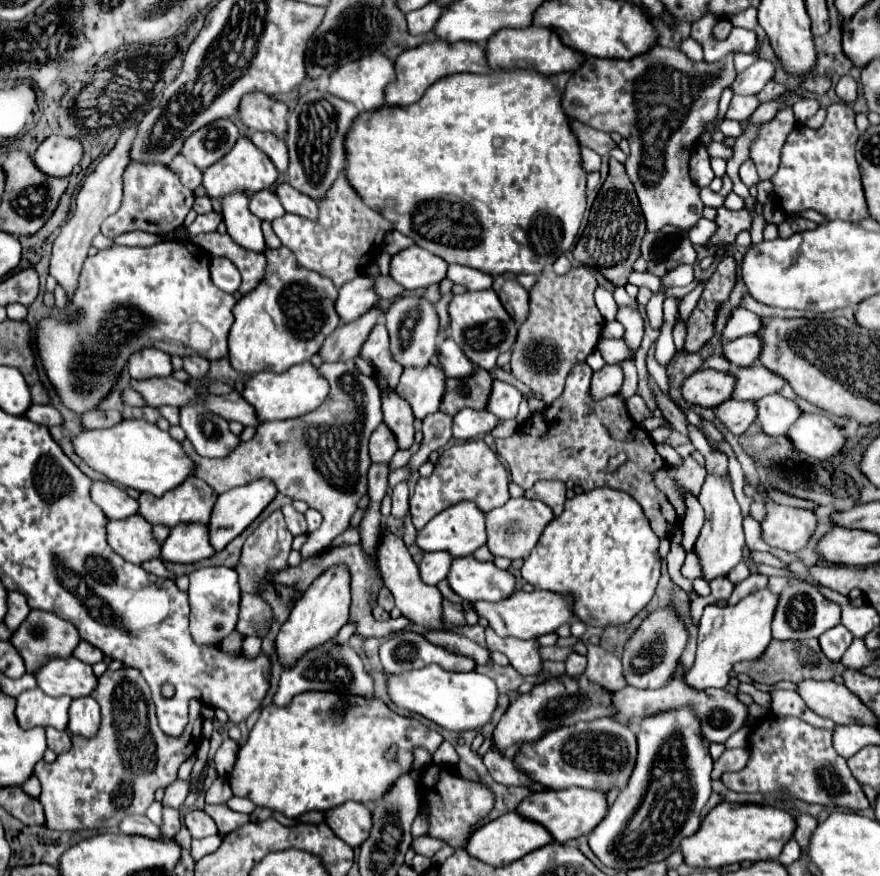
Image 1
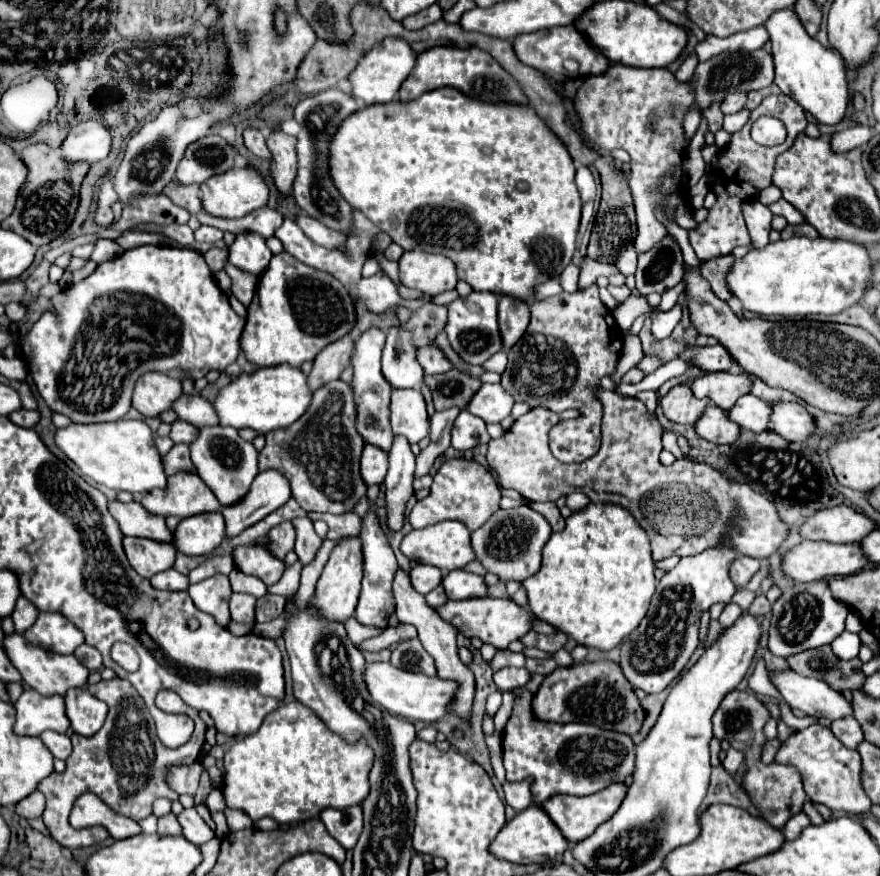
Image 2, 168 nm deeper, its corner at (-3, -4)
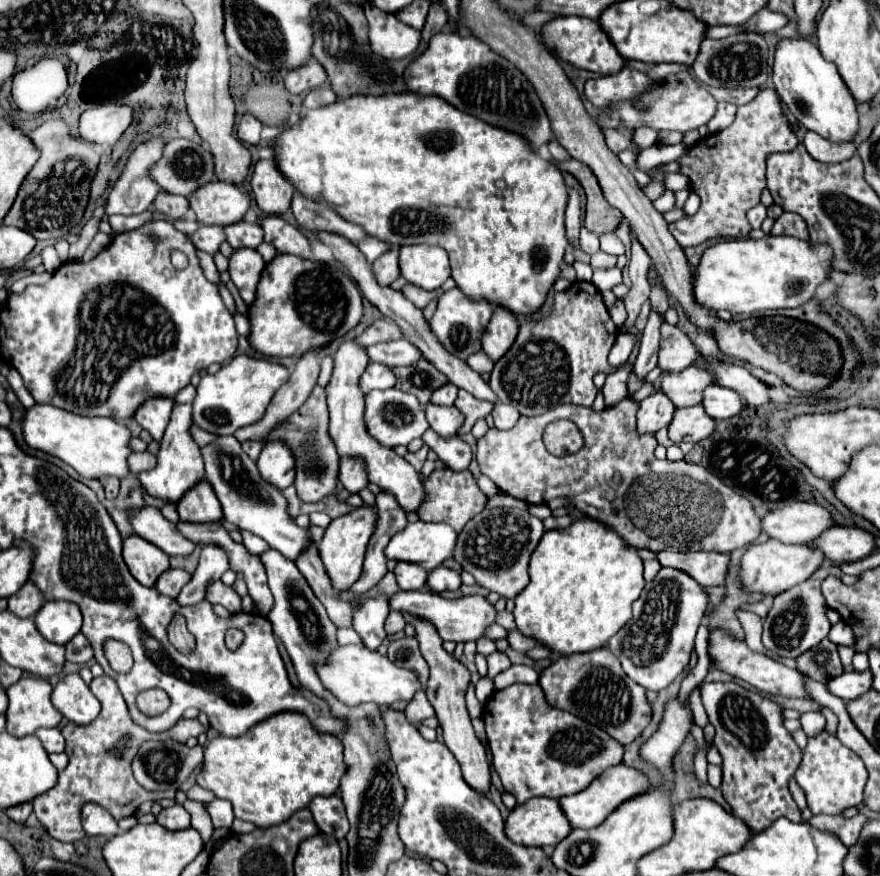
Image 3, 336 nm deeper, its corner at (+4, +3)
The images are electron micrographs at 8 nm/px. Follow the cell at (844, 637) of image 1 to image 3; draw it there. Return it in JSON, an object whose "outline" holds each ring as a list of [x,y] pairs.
{"outline":[[[839,621],[837,625],[831,627],[831,631],[829,631],[829,639],[831,639],[835,645],[845,645],[845,647],[853,647],[853,645],[855,645],[853,629],[847,627],[843,621]]]}

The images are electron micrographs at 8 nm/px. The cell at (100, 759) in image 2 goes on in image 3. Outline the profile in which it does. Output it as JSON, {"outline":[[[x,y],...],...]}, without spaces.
{"outline":[[[101,675],[101,677],[95,677],[89,687],[91,687],[93,695],[99,697],[99,701],[101,701],[101,713],[89,725],[67,723],[61,729],[63,737],[67,741],[65,753],[69,757],[69,765],[63,771],[59,771],[57,785],[53,789],[45,791],[43,795],[35,797],[35,801],[33,801],[37,819],[47,829],[47,833],[51,837],[55,837],[57,841],[73,843],[73,841],[79,841],[85,837],[85,831],[79,821],[79,811],[89,801],[103,805],[115,819],[123,819],[123,817],[135,815],[137,807],[143,801],[173,799],[175,791],[163,791],[163,793],[145,791],[131,773],[131,761],[145,741],[173,739],[177,743],[187,743],[189,737],[197,737],[199,733],[205,731],[205,727],[199,723],[199,719],[179,719],[175,729],[171,729],[171,733],[147,733],[143,727],[133,723],[129,709],[123,701],[123,695],[119,693],[117,681],[111,681],[109,675]]]}

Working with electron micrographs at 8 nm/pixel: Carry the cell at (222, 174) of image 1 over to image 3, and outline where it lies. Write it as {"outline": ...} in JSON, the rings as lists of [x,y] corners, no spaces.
{"outline":[[[209,181],[189,195],[189,205],[201,225],[231,225],[245,217],[251,199],[239,185]]]}

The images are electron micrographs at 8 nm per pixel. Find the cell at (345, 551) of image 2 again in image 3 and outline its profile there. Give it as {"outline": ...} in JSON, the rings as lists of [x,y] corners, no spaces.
{"outline":[[[359,507],[343,517],[337,517],[329,523],[329,527],[325,529],[325,535],[319,543],[319,555],[321,555],[321,561],[325,565],[325,571],[331,579],[331,585],[333,589],[337,591],[347,591],[351,589],[351,585],[359,579],[361,575],[361,569],[363,569],[363,559],[365,559],[365,547],[367,547],[367,541],[375,529],[375,509],[373,507]]]}

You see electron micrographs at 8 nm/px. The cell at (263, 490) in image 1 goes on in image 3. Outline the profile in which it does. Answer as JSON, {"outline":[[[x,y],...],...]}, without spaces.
{"outline":[[[271,441],[263,447],[257,459],[257,469],[261,477],[279,491],[287,489],[295,479],[295,461],[291,457],[291,451],[277,441]]]}

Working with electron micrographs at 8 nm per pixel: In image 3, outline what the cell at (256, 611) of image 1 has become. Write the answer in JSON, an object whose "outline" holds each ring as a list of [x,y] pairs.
{"outline":[[[215,581],[207,587],[207,597],[205,597],[209,603],[219,603],[223,605],[227,611],[231,613],[241,613],[243,607],[241,607],[241,597],[235,593],[233,587],[227,587],[223,585],[221,581]]]}

